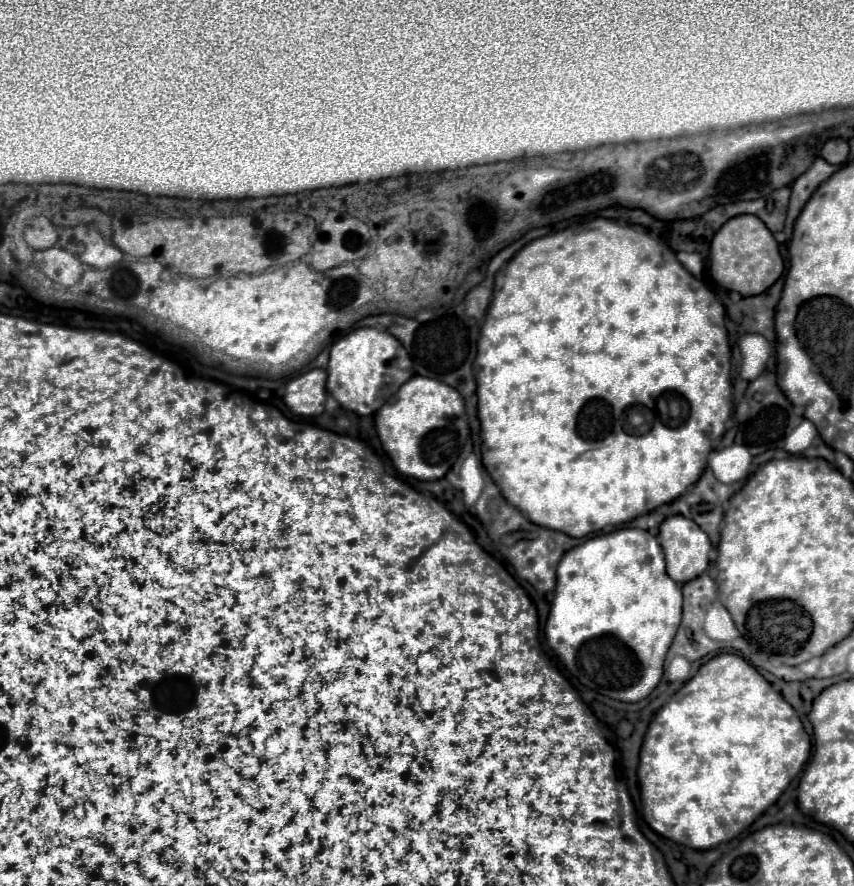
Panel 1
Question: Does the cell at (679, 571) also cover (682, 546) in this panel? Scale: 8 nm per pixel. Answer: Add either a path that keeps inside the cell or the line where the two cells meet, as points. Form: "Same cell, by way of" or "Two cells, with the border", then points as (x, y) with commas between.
Same cell, by way of (683, 559)

